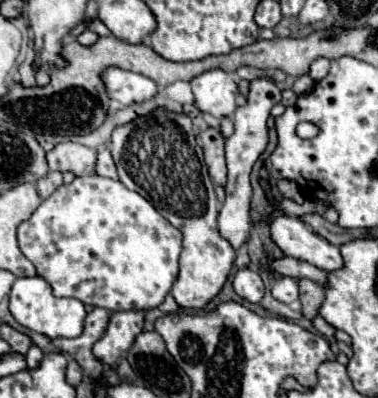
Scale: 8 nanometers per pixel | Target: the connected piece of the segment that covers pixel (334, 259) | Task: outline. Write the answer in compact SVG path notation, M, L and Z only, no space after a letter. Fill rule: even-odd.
M278 217L270 225L276 245L294 259L308 261L322 271L336 271L344 265L340 249L320 235L312 233L298 217Z

